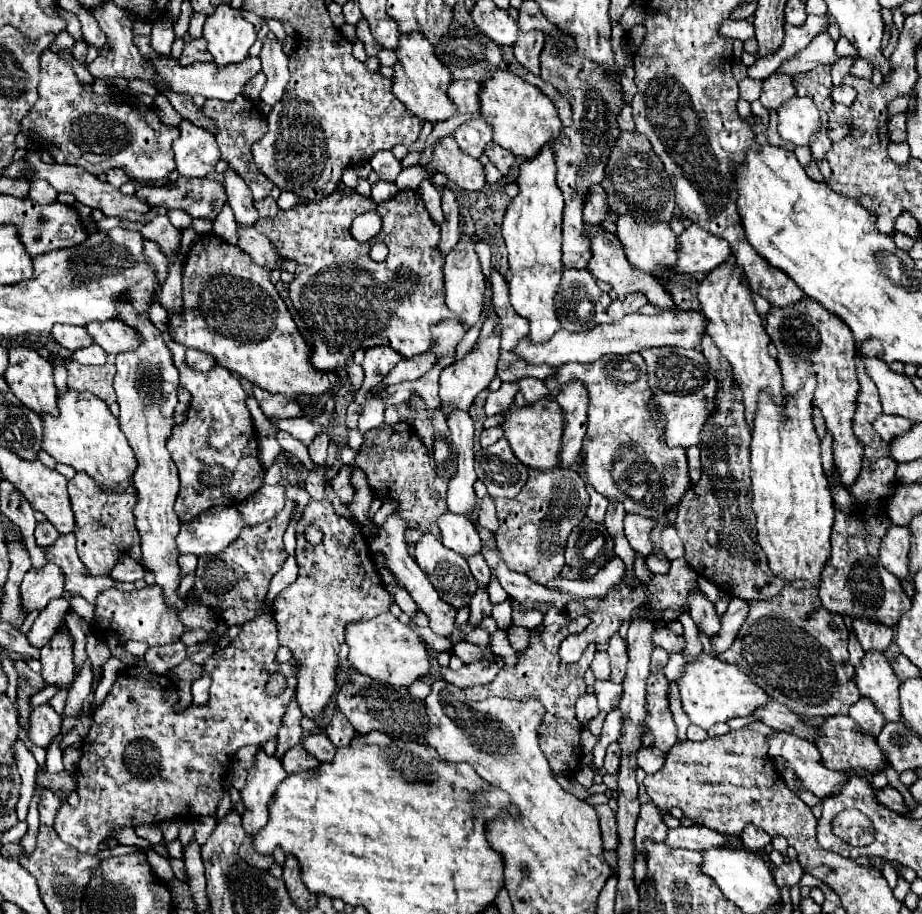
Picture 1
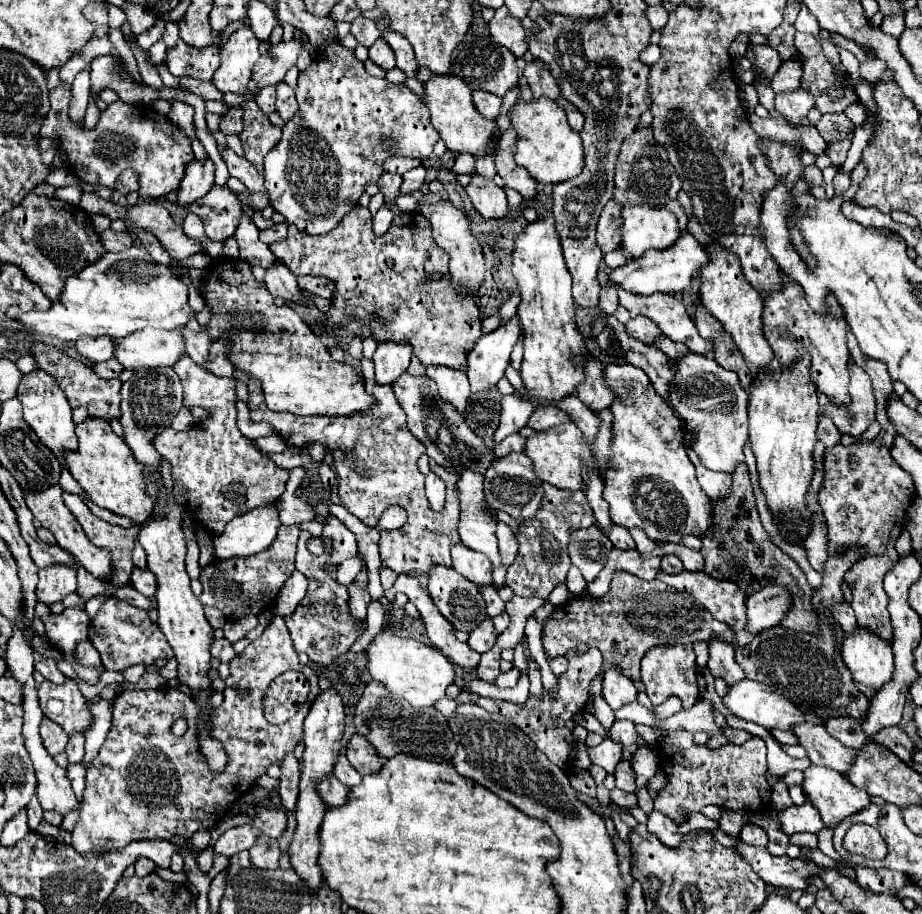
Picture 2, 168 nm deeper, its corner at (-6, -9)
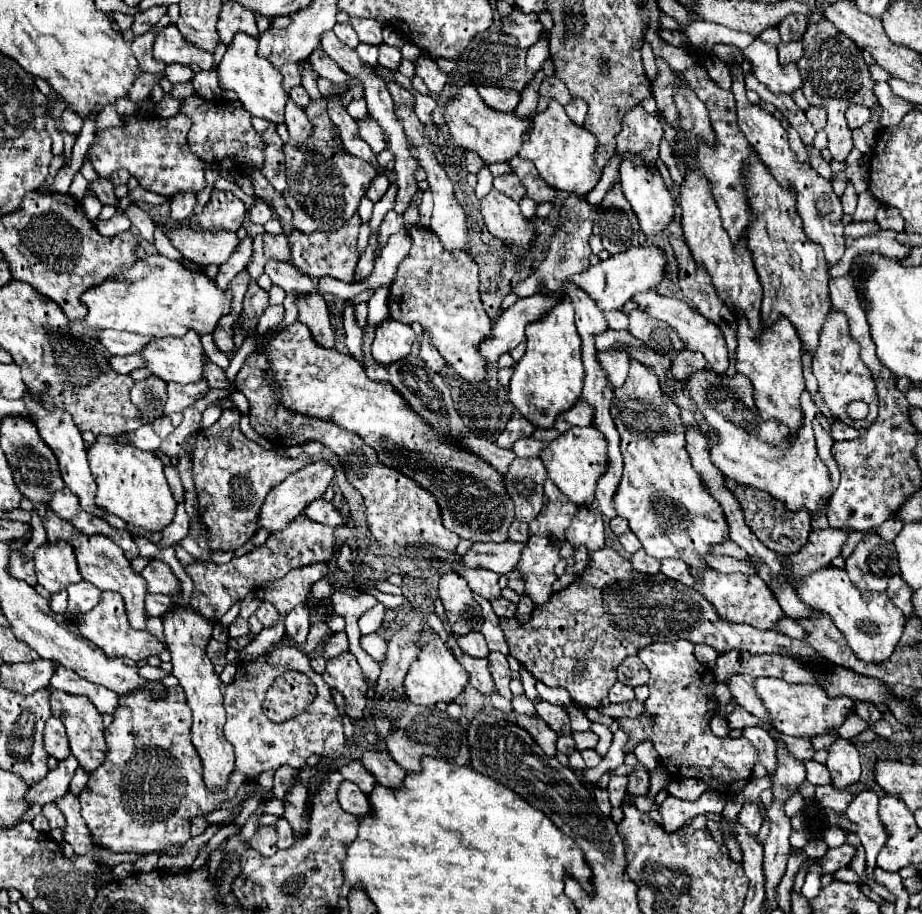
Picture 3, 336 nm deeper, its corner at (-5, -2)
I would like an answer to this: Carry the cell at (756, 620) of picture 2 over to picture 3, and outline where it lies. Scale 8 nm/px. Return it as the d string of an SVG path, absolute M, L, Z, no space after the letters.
M828 527L812 531L808 543L798 553L788 555L788 567L794 575L800 577L826 567L834 557L842 553L842 543L846 543L846 535L850 535L850 529L838 531Z

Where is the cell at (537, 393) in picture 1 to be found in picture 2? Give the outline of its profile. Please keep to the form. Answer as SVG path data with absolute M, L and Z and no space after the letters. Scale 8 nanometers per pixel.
M539 406L535 408L535 412L531 414L527 426L531 426L533 430L547 430L551 426L557 426L557 424L563 424L563 422L569 422L571 418L561 412L559 408L551 408L551 406Z

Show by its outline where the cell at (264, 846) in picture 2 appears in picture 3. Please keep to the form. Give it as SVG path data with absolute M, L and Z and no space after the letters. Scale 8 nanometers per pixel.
M260 825L260 829L254 833L254 837L250 839L250 847L256 849L258 853L270 857L274 855L276 849L276 827L274 825Z

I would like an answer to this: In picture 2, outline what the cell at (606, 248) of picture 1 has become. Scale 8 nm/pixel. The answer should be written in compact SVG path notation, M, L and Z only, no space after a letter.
M619 290L619 304L625 306L635 318L643 314L651 318L667 338L675 342L683 342L691 352L709 354L711 342L703 340L695 328L695 322L685 312L685 306L671 294L631 294L627 290Z

